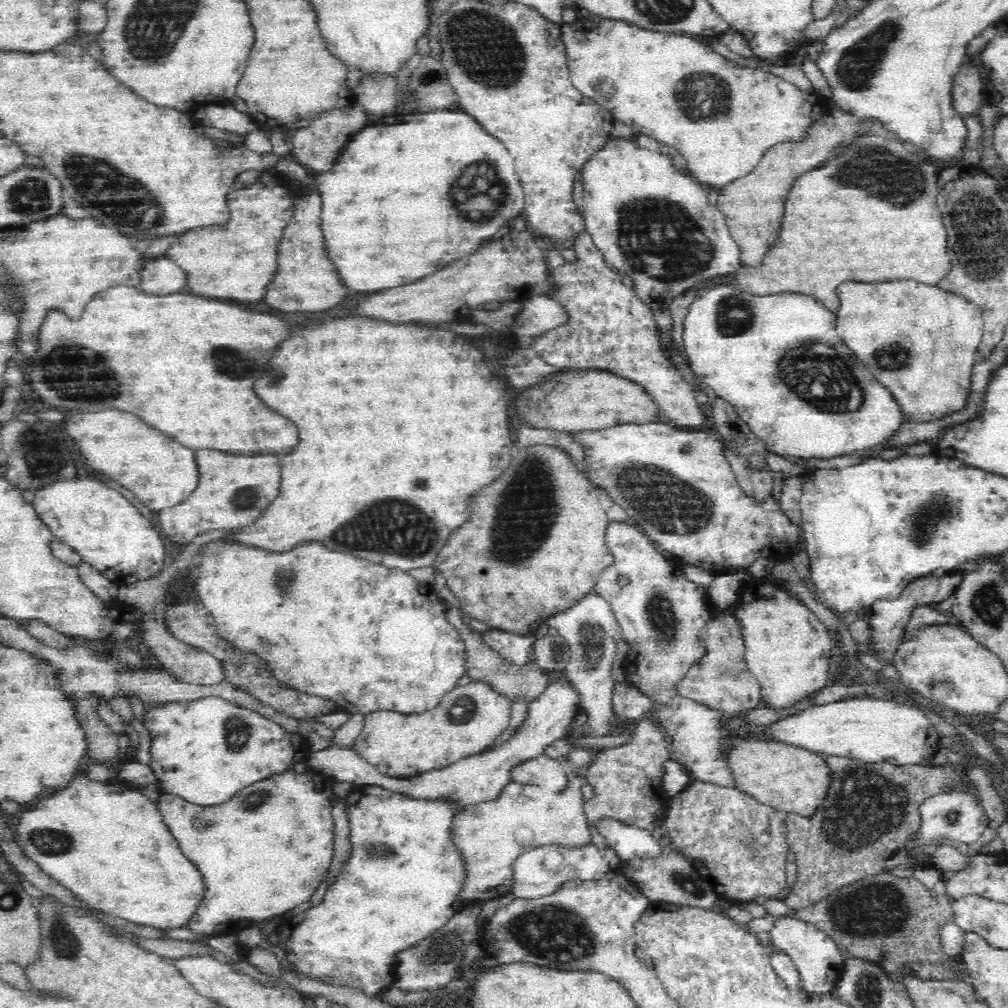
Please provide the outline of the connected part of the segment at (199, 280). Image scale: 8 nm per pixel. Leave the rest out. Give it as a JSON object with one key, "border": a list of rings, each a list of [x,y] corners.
{"border":[[[266,170],[256,182],[229,195],[230,226],[194,229],[174,240],[163,256],[185,273],[183,288],[186,292],[218,300],[262,300],[262,290],[266,288],[270,274],[274,274],[274,250],[278,248],[278,236],[282,234],[282,226],[290,220],[290,212],[294,209],[292,196],[295,198],[297,194],[280,183],[274,170]]]}

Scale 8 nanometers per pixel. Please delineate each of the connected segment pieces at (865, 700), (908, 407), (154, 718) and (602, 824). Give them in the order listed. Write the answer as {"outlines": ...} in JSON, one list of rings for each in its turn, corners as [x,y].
{"outlines":[[[[870,696],[850,697],[822,706],[810,706],[795,716],[776,721],[762,730],[762,739],[798,749],[808,750],[823,756],[840,756],[866,764],[890,763],[896,766],[927,764],[939,750],[941,737],[925,713],[911,703],[900,703]]],[[[890,280],[890,282],[844,282],[838,286],[840,310],[836,330],[842,342],[858,356],[860,362],[868,362],[866,370],[892,392],[898,402],[904,421],[922,422],[936,420],[962,410],[970,390],[972,366],[978,356],[976,346],[983,335],[983,310],[978,305],[948,292],[938,286],[930,286],[916,280]]],[[[217,696],[192,702],[166,702],[146,706],[145,709],[143,724],[150,736],[149,765],[158,777],[158,787],[162,792],[175,794],[192,804],[212,806],[226,802],[239,790],[255,782],[292,770],[298,761],[306,763],[312,752],[306,737],[299,732],[290,733],[262,714]]],[[[602,818],[594,826],[598,834],[606,840],[620,861],[634,857],[654,858],[659,855],[659,846],[652,833],[612,818]]]]}

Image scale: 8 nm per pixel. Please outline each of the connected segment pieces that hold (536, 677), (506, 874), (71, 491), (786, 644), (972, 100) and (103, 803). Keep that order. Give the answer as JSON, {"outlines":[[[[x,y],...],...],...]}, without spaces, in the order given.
{"outlines":[[[[448,607],[446,610],[446,616],[450,623],[454,622],[454,626],[458,628],[460,635],[464,636],[462,639],[466,643],[466,676],[488,685],[492,691],[496,691],[498,695],[508,699],[510,703],[517,701],[530,703],[546,690],[549,683],[547,674],[543,669],[533,662],[521,665],[510,663],[506,657],[502,657],[498,651],[484,643],[473,629],[468,630],[470,627],[464,626],[460,613],[460,609],[456,607]]],[[[574,767],[568,770],[570,784],[566,790],[552,792],[548,787],[512,781],[498,800],[482,802],[458,811],[451,821],[449,837],[455,852],[463,862],[465,877],[459,890],[462,900],[488,900],[499,896],[512,885],[511,864],[519,854],[534,847],[560,843],[571,847],[585,845],[591,840],[590,828],[584,813],[581,787],[586,776],[580,777]]],[[[73,478],[52,482],[36,492],[32,504],[56,540],[74,546],[84,562],[110,580],[126,585],[146,580],[156,576],[158,570],[162,570],[160,566],[168,562],[162,533],[152,528],[150,520],[144,518],[118,490],[106,488],[98,480]]],[[[771,577],[753,578],[744,584],[746,588],[740,594],[736,605],[732,608],[734,615],[744,625],[747,668],[761,687],[761,697],[772,709],[791,709],[808,699],[810,694],[828,687],[830,678],[830,650],[832,638],[829,629],[816,618],[802,602],[792,598],[787,587],[775,582]]],[[[962,64],[951,86],[951,109],[966,116],[977,114],[983,101],[984,78],[977,67]]],[[[80,772],[80,774],[76,774],[70,780],[70,784],[64,790],[60,790],[58,794],[52,794],[52,796],[40,800],[40,802],[36,802],[30,810],[26,810],[22,814],[22,818],[14,826],[13,840],[15,840],[15,844],[17,844],[17,847],[27,860],[37,864],[37,867],[44,874],[48,874],[51,880],[71,890],[77,898],[84,900],[92,908],[98,908],[104,914],[117,916],[142,926],[153,926],[160,930],[168,930],[183,926],[186,918],[190,918],[190,914],[194,912],[194,906],[198,906],[198,902],[201,901],[203,892],[202,878],[198,878],[198,870],[194,870],[194,866],[190,866],[190,862],[186,862],[186,856],[180,852],[178,842],[174,842],[175,838],[170,838],[170,832],[166,828],[167,826],[157,810],[156,803],[152,802],[148,796],[136,792],[135,787],[134,792],[114,792],[114,790],[106,792],[106,784],[102,784],[98,780],[92,780],[88,776],[88,772]]]]}

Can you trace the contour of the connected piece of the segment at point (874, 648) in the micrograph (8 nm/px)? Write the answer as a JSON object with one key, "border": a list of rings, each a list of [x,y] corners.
{"border":[[[951,573],[942,577],[920,578],[906,586],[904,592],[897,599],[880,599],[871,604],[867,616],[869,624],[869,652],[881,664],[893,664],[897,648],[903,641],[906,626],[910,620],[913,609],[917,606],[932,605],[946,600],[951,593],[962,583],[964,573]]]}

